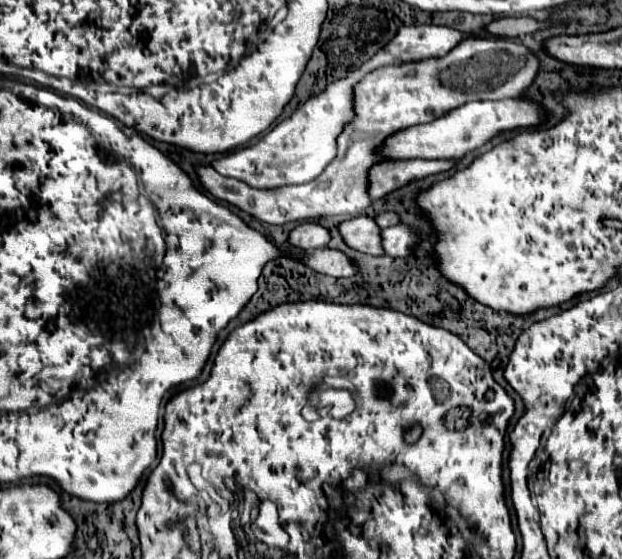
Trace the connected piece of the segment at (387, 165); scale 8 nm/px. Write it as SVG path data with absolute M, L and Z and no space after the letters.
M388 160L374 164L374 168L370 168L370 198L380 200L410 180L420 180L452 166L454 160Z

